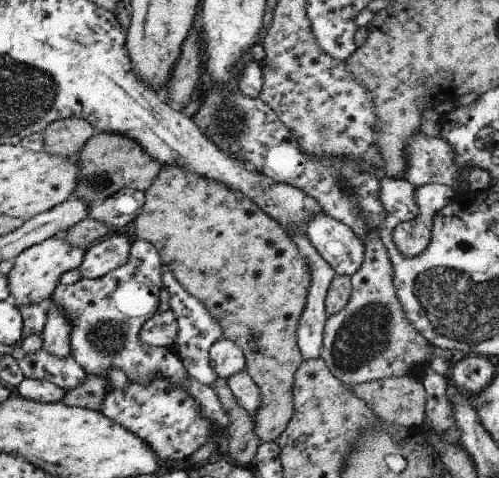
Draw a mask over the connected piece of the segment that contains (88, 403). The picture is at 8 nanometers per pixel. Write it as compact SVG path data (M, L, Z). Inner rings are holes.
M88 374L87 379L75 389L65 390L62 403L67 406L88 408L101 412L101 403L111 390L110 382L101 375Z

